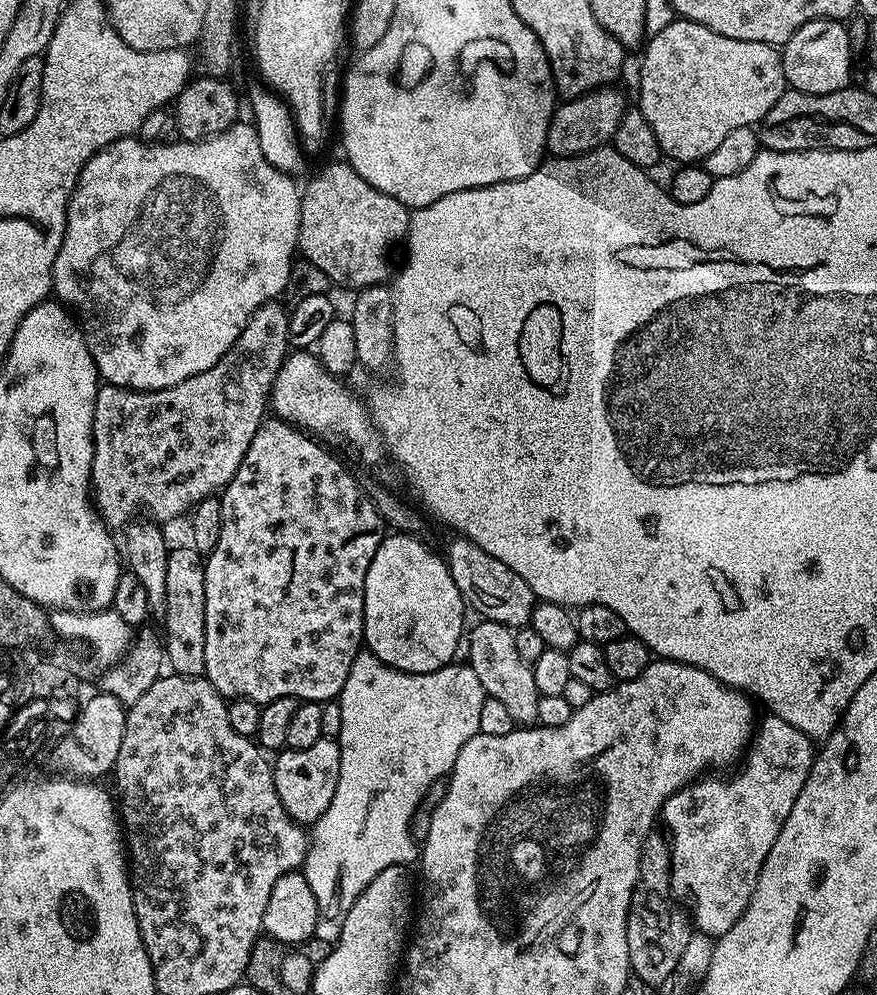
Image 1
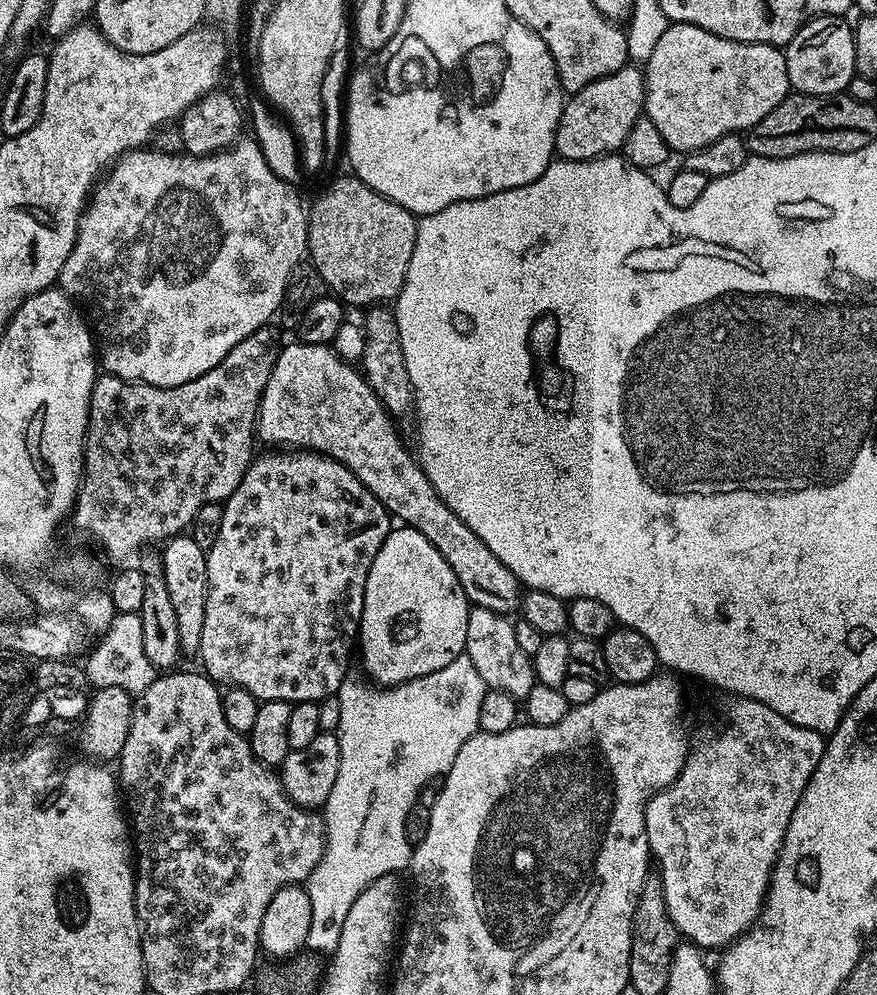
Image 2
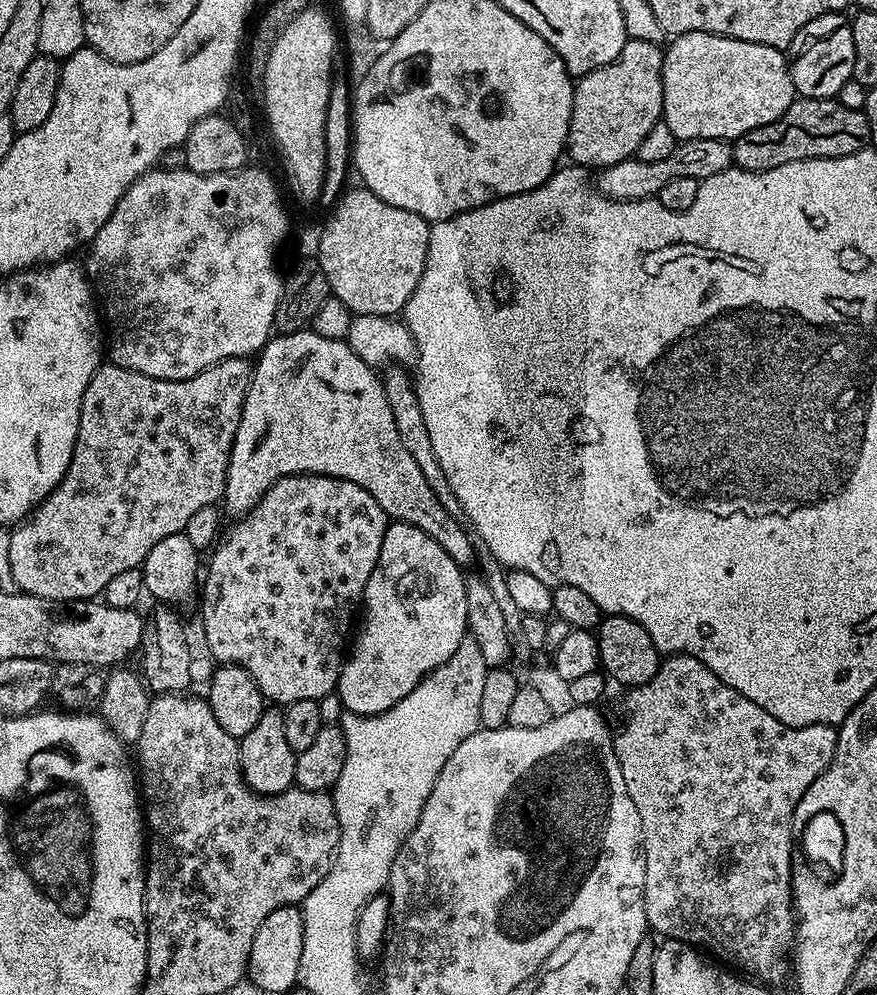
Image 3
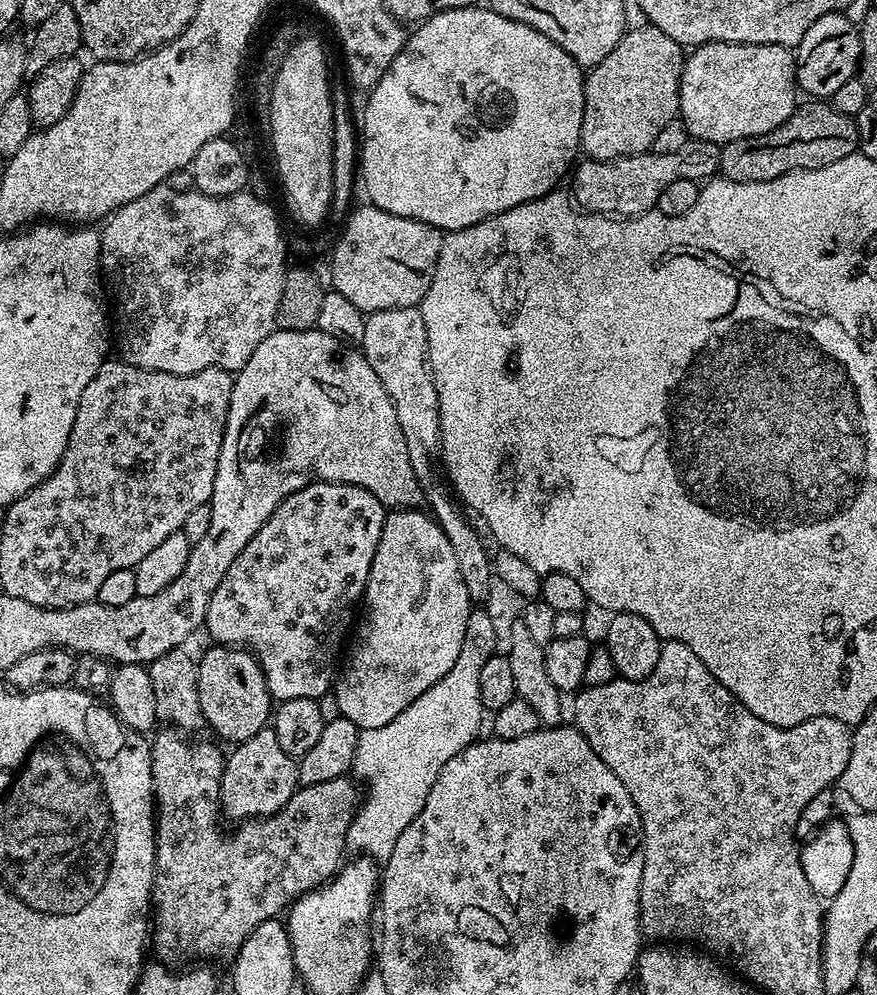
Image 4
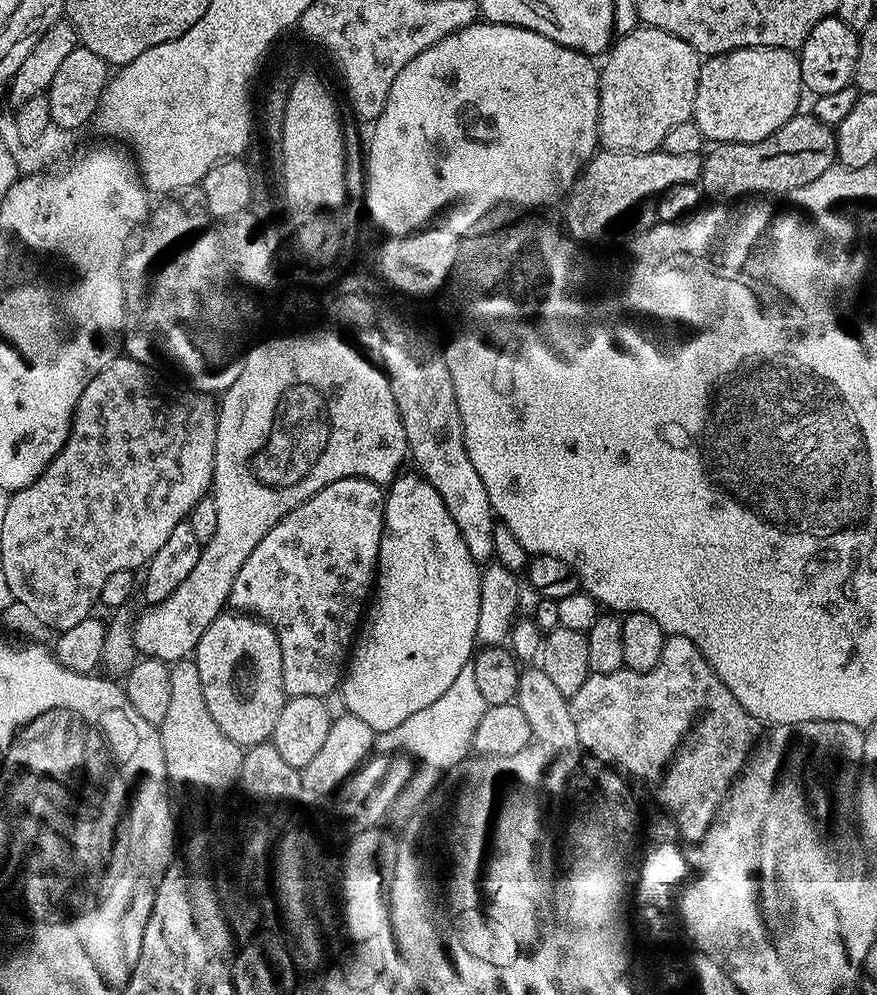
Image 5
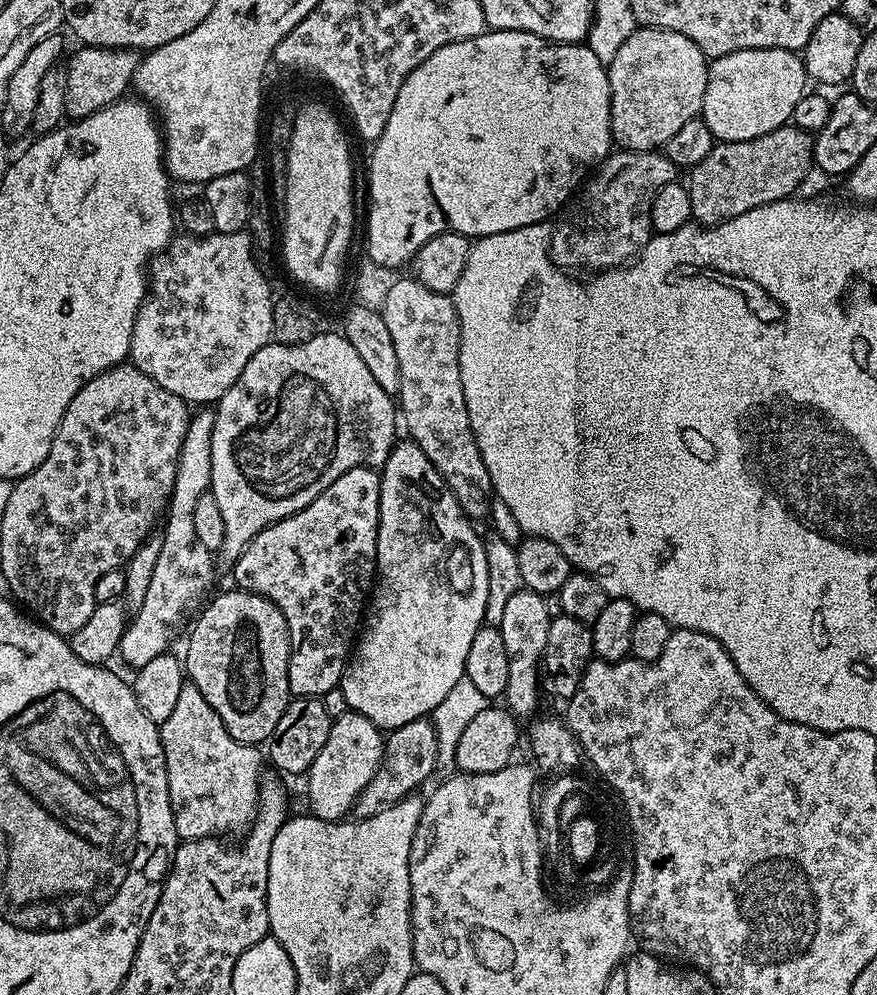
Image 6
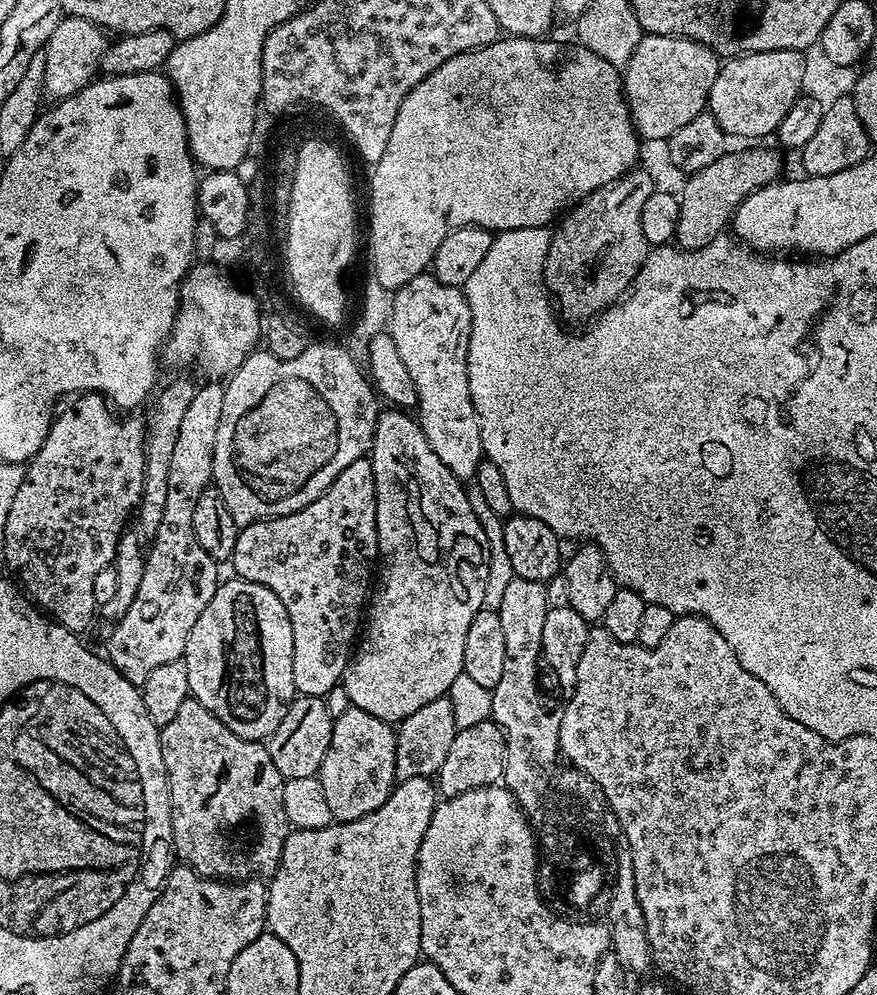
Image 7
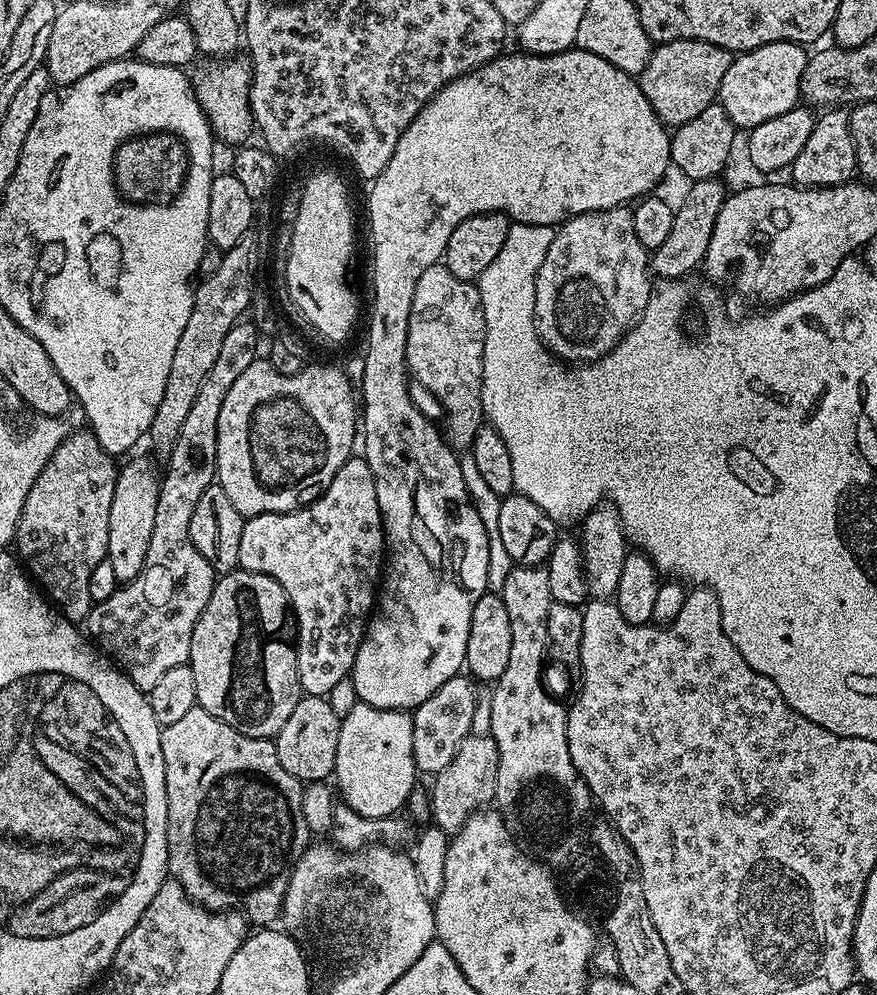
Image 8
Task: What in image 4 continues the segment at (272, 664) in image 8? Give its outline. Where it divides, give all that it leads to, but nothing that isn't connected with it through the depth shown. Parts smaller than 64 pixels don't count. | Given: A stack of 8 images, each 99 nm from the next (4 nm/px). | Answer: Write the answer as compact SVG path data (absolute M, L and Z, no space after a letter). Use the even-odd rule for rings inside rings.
M211 646L204 652L204 657L199 657L196 669L198 670L198 702L202 702L202 714L204 715L205 725L210 729L213 728L218 735L221 736L221 741L229 740L229 745L235 746L241 744L246 738L254 738L254 734L258 734L258 730L269 727L270 717L274 712L274 701L271 694L268 692L267 680L264 677L262 666L256 660L256 657L248 651L247 648L237 648L235 646Z

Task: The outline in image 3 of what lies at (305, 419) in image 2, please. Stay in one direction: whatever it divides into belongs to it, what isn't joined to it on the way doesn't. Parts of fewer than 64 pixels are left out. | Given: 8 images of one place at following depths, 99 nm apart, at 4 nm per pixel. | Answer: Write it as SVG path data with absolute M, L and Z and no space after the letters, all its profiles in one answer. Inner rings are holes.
M311 330L273 335L260 349L258 359L252 370L246 402L242 406L238 434L234 434L234 446L224 483L222 508L227 515L229 512L232 518L243 516L264 497L274 482L287 476L333 476L362 486L362 490L366 490L366 494L370 494L374 502L382 506L389 521L409 524L422 530L422 534L430 534L430 538L434 538L434 542L438 542L438 546L442 546L442 550L446 550L456 564L467 566L473 563L472 544L464 527L442 508L417 462L402 446L384 393L384 382L377 369L362 362L362 358L358 358L358 354L354 354L345 341L322 338Z

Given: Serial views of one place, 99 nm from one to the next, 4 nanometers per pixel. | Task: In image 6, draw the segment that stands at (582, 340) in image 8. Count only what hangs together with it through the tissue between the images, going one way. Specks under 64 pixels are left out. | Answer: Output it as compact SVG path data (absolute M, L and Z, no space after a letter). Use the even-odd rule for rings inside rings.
M613 151L559 213L556 233L552 240L550 236L552 263L561 270L607 270L627 265L654 235L650 222L654 194L673 183L676 175L676 165L664 157L663 151Z

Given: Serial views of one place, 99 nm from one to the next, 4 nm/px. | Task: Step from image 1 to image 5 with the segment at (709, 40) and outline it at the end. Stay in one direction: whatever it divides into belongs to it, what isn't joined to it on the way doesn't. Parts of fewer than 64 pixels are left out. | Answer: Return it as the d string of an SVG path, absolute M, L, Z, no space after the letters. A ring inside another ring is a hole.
M739 48L733 52L724 52L721 56L707 57L701 63L698 94L694 94L691 120L696 123L698 130L702 130L704 139L708 142L762 142L762 138L770 138L774 130L790 122L790 118L801 111L800 92L804 91L800 58L795 51L787 48Z

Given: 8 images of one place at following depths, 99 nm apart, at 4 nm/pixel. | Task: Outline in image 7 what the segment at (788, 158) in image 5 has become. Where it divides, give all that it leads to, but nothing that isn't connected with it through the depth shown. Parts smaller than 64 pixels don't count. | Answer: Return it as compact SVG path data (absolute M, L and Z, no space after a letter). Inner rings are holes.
M744 146L741 152L725 151L723 156L718 158L718 162L710 162L706 170L698 170L687 177L684 189L679 189L680 213L678 214L678 230L676 231L675 243L679 247L701 248L706 246L711 240L715 240L729 227L732 215L736 213L736 207L747 198L754 190L762 186L772 184L775 180L781 179L780 156L781 153L775 147L772 148L752 148L756 146Z

